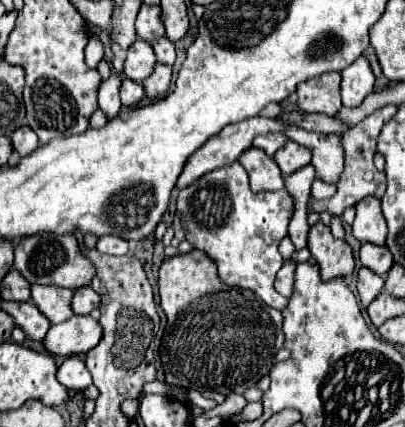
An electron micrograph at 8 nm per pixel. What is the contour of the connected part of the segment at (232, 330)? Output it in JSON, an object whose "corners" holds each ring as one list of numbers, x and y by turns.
{"corners":[[201,250,177,254,161,264,159,294,161,308,167,316,167,326,161,340,161,362,165,370,165,382,169,386,183,386,199,392,213,390,227,396,231,392,243,394,249,386,255,386,261,376,269,374,275,362,275,354,283,346,281,312,267,306,259,296,249,290,227,288,219,280,215,264]]}

